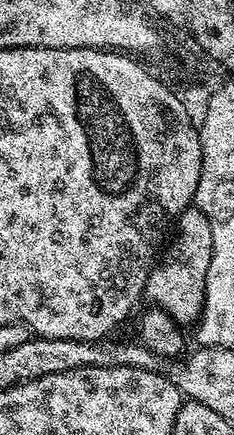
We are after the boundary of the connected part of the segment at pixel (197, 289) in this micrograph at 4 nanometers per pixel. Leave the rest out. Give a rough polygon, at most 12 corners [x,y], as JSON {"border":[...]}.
{"border":[[197,206],[176,219],[144,298],[176,323],[203,311],[212,257]]}

